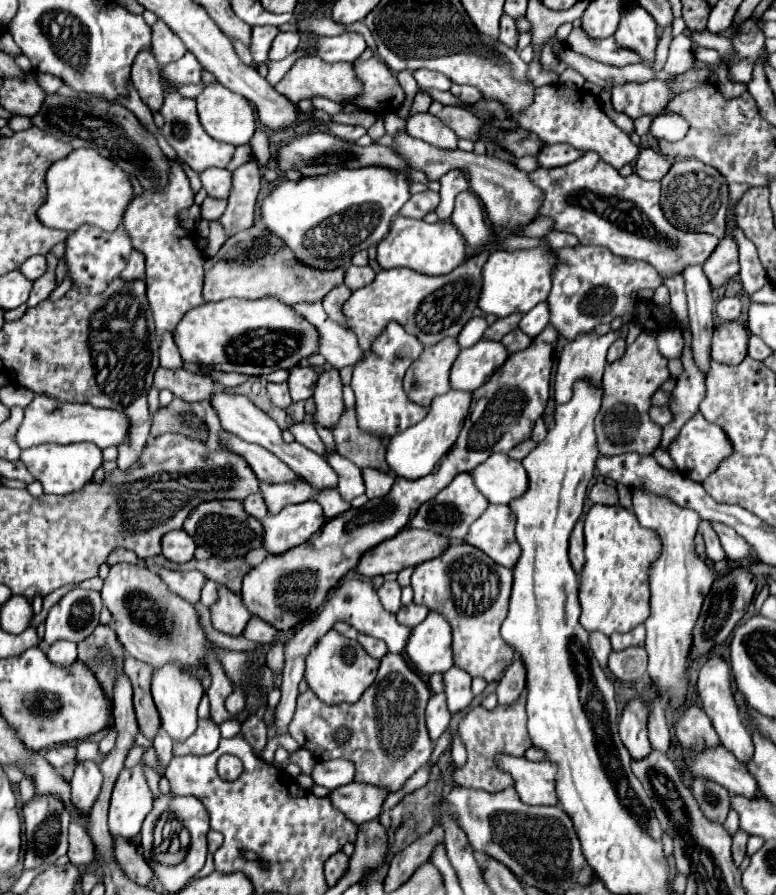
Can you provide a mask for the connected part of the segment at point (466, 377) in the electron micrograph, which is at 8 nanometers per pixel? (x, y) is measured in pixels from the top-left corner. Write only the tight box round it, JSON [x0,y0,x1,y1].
[450,340,508,392]

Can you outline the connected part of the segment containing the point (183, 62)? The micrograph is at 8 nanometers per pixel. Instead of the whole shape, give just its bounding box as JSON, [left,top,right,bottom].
[162,52,202,86]

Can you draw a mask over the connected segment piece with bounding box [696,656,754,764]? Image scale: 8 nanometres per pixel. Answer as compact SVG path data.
M710 656L706 660L706 664L700 668L700 674L698 674L698 694L700 694L700 700L702 700L702 706L704 706L704 712L710 716L718 736L720 736L720 742L724 748L728 748L740 762L748 762L752 758L752 752L754 752L754 746L752 746L752 738L742 722L742 716L738 712L738 706L734 702L734 692L732 692L732 674L730 674L730 666L728 662L722 658L722 656Z

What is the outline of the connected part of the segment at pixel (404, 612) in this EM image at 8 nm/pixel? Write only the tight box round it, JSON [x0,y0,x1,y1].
[396,604,430,628]

